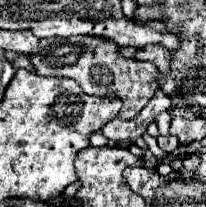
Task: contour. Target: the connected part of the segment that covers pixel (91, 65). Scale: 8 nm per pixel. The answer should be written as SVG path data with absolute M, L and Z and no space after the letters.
M70 36L70 38L54 38L54 40L40 40L40 52L30 56L40 76L58 76L58 78L72 78L76 80L84 92L90 96L100 98L120 98L122 110L120 116L130 120L138 116L138 112L152 100L154 92L158 90L158 68L152 62L136 62L132 58L124 58L118 54L118 48L102 38L90 36Z

